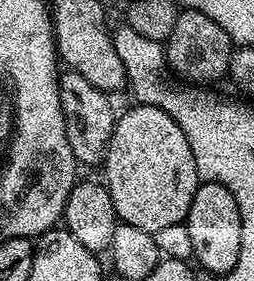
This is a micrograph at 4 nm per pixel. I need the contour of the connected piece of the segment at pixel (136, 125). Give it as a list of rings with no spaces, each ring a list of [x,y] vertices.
[[[133,104],[113,123],[103,171],[113,207],[120,221],[154,232],[184,223],[199,185],[195,160],[181,129],[158,106]]]

